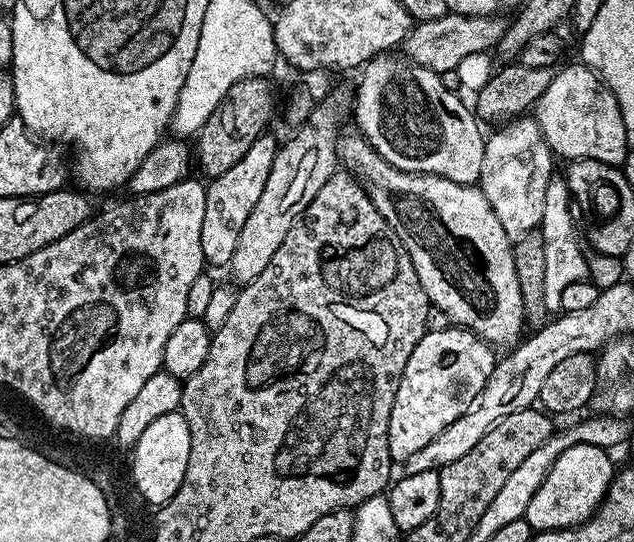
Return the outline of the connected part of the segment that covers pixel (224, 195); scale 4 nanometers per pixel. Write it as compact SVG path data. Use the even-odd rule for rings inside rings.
M266 132L255 140L255 144L227 172L212 179L205 191L205 207L203 208L203 232L201 247L206 263L211 267L228 267L231 256L235 256L239 234L251 214L259 196L264 192L264 184L271 173L272 161L275 160L279 147L278 140Z

